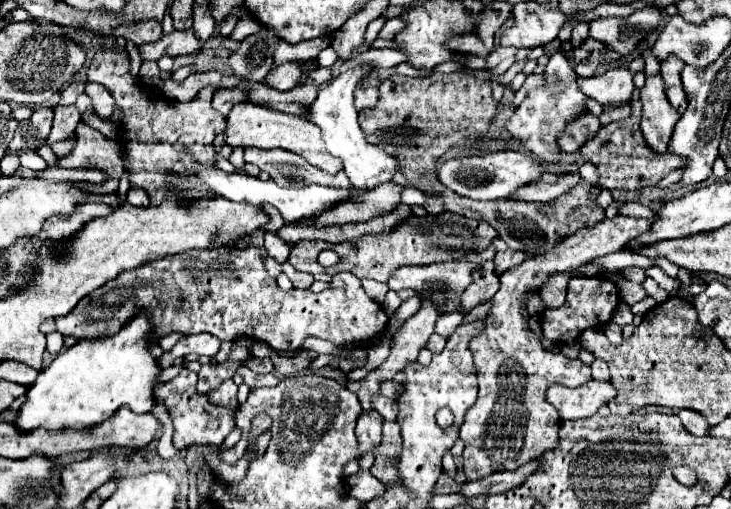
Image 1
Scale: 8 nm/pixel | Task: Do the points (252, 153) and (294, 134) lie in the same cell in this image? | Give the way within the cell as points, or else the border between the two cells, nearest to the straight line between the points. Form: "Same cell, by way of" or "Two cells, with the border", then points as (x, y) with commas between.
Two cells, with the border (244, 148), (277, 148), (279, 150), (293, 151), (304, 157), (306, 161), (315, 165), (318, 169), (322, 169), (322, 171), (336, 174), (343, 170)

